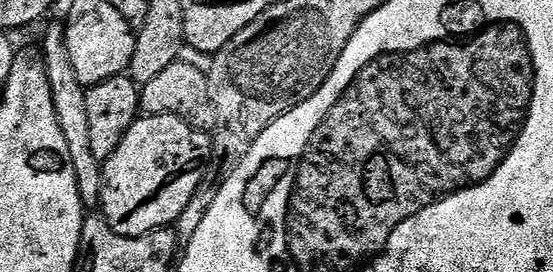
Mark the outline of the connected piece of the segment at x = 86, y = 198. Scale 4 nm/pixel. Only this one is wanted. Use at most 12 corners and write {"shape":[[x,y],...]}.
{"shape":[[50,26],[42,60],[85,210],[100,203],[102,162],[90,151],[86,86],[64,31]]}

